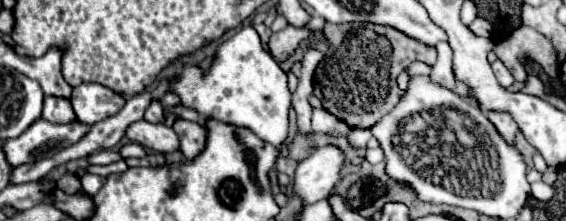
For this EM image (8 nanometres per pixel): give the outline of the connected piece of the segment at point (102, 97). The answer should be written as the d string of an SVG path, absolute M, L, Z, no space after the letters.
M89 82L89 84L79 84L73 88L71 104L73 104L75 116L81 122L95 124L95 122L101 122L101 120L117 114L123 108L125 100L117 92L113 92L101 84Z

